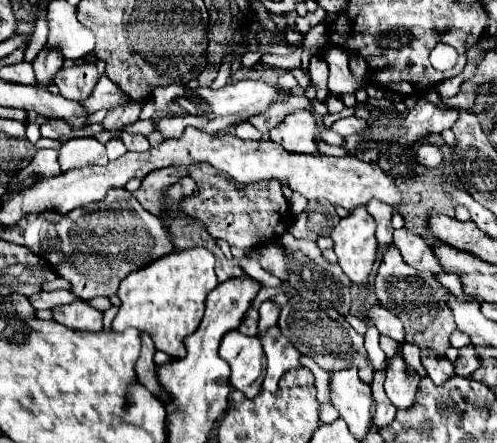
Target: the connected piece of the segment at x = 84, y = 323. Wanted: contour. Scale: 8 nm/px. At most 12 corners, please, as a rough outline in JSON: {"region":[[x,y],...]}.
{"region":[[84,300],[54,308],[54,320],[72,330],[102,330],[102,312]]}

